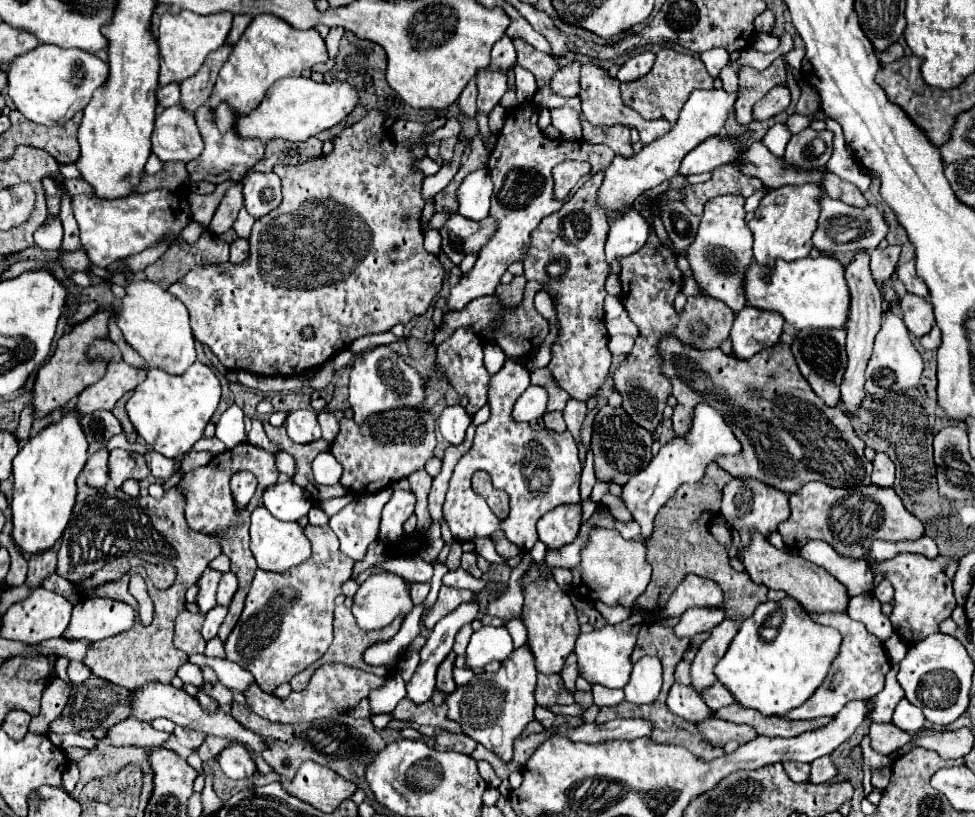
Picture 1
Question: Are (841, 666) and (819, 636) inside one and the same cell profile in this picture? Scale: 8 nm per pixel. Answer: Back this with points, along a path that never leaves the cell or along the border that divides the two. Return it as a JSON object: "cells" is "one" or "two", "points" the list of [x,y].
{"cells":"two","points":[[825,677],[828,674],[828,669],[831,667],[831,662],[835,660],[836,653],[839,651],[842,636],[836,628],[831,628],[811,619]]}

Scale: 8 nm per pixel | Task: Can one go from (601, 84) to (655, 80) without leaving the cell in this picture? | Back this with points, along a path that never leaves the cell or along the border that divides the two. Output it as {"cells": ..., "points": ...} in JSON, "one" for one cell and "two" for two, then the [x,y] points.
{"cells":"two","points":[[622,83],[620,85],[620,95],[623,99],[623,104],[632,108],[647,120],[665,119],[672,125]]}

